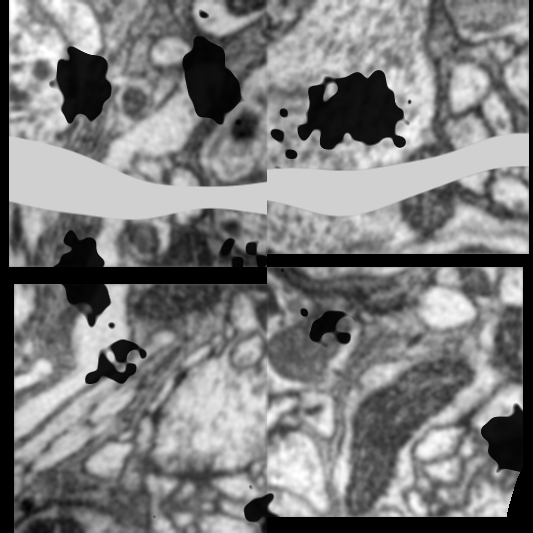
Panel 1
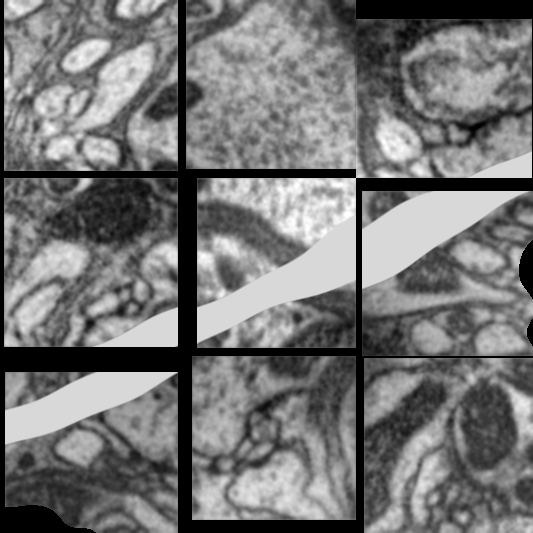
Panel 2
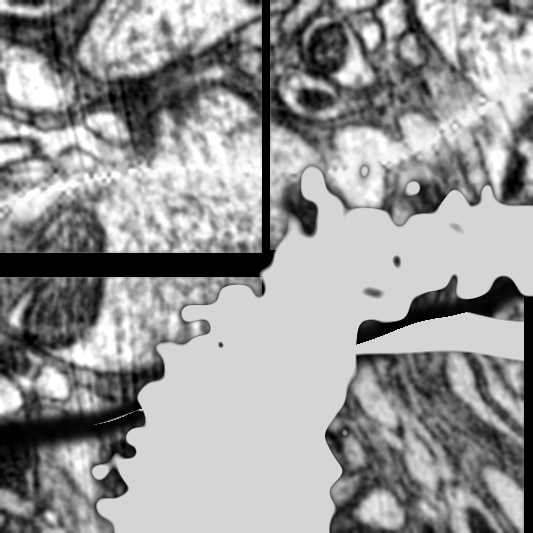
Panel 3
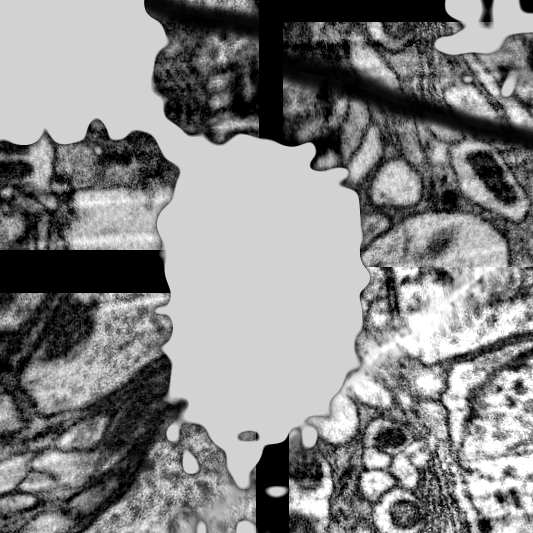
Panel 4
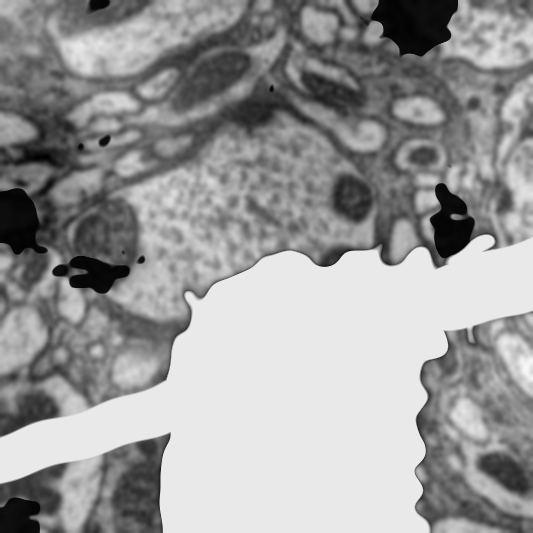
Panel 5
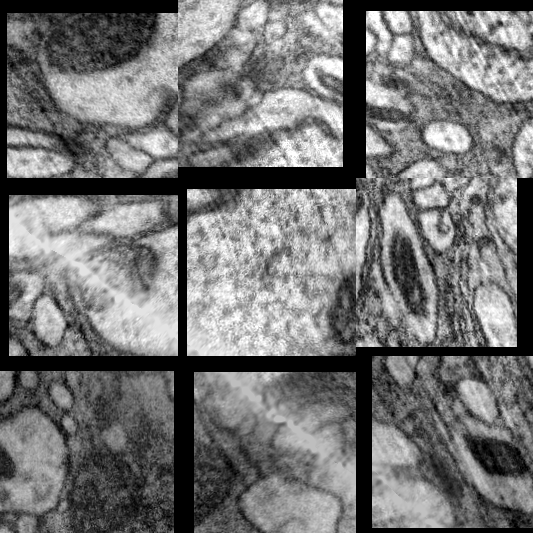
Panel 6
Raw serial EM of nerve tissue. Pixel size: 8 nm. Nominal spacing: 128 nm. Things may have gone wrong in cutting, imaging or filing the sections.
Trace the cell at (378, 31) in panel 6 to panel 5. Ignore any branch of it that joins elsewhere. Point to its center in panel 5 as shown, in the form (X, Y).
(333, 0)

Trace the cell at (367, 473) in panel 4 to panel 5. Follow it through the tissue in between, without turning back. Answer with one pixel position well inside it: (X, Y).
(424, 200)

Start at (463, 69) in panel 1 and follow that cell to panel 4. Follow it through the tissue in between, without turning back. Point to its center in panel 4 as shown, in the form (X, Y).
(88, 433)

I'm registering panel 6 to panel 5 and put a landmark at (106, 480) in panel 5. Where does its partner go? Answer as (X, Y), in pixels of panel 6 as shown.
(71, 469)

